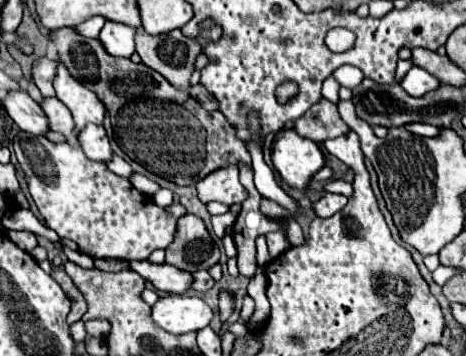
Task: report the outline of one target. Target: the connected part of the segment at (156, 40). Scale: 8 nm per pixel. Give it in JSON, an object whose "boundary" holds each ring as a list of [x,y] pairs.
{"boundary":[[[205,19],[199,23],[199,33],[195,39],[189,39],[181,33],[181,29],[175,29],[175,31],[169,31],[169,33],[163,33],[163,35],[147,35],[145,31],[139,31],[137,37],[135,37],[135,43],[137,43],[137,53],[141,55],[141,61],[159,71],[173,87],[179,87],[181,91],[187,91],[193,99],[199,101],[199,105],[207,111],[215,111],[217,109],[217,99],[213,99],[213,95],[209,95],[209,91],[205,91],[205,87],[201,87],[201,83],[191,83],[191,75],[195,73],[195,59],[197,55],[201,53],[201,47],[207,43],[207,41],[217,41],[221,35],[221,25],[217,25],[215,21],[211,19]]]}

